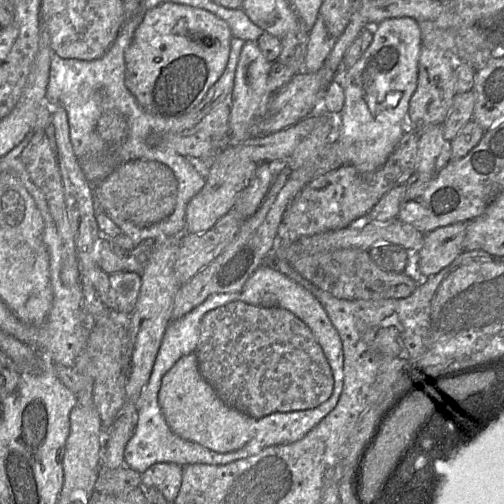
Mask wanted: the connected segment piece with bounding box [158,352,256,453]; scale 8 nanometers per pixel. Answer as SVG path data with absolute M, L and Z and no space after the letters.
M195 353L181 357L163 376L158 402L167 425L184 440L218 453L243 447L255 435L256 419L227 405L202 377Z

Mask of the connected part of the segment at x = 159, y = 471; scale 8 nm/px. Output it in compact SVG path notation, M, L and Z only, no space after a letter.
M157 463L141 474L141 487L155 487L168 503L173 503L182 484L183 467L174 463Z

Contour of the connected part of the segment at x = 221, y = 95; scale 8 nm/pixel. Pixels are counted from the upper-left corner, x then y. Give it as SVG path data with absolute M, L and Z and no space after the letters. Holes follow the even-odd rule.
M140 11L135 19L127 25L122 25L122 28L115 40L115 42L111 45L111 47L107 50L107 52L98 59L84 61L77 59L62 59L56 54L52 53L50 57L50 72L49 79L46 89L45 95L45 103L50 107L53 106L62 106L67 113L68 118L68 126L69 126L69 138L70 143L73 149L73 153L78 160L78 163L85 175L85 178L91 185L96 185L105 178L107 178L115 169L118 168L119 165L135 160L149 160L161 163L167 166L174 174L177 183L178 183L178 192L176 203L173 212L166 217L165 219L152 224L146 227L137 226L129 221L126 221L122 218L119 218L117 215L107 215L110 217L113 222L117 225L117 227L121 230L121 232L131 239L134 245L138 245L142 241L147 239L165 239L172 237L179 237L184 233L185 227L185 219L186 219L186 206L189 201L197 195L201 189L203 188L206 177L205 172L201 170L200 167L197 166L197 162L192 159L197 158L188 158L182 155L177 154L173 151L167 150L158 150L150 147L147 144L147 138L151 134L158 133L166 133L166 132L174 132L180 133L184 131L188 131L193 129L197 124L199 124L202 119L209 114L213 108L215 108L219 103L223 101L230 100L231 93L234 87L234 79L236 73L237 63L241 54L241 50L245 44L245 41L239 38L232 38L231 40L231 48L227 61L227 65L221 77L217 80L217 82L208 90L207 94L203 98L203 100L189 113L184 114L178 117L159 117L154 116L147 111L145 111L137 102L132 93L128 90L125 85L125 51L128 48L129 44L132 41L133 35L141 21L143 20L144 14L147 11ZM106 112L115 112L122 117L127 122L128 125L128 134L125 142L122 145L110 145L105 142L97 132L97 123L100 117Z

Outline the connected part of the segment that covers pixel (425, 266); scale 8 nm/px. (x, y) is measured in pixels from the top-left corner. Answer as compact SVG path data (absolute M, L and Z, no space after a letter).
M469 221L434 229L424 236L424 241L415 256L418 276L435 275L451 264L461 252Z

